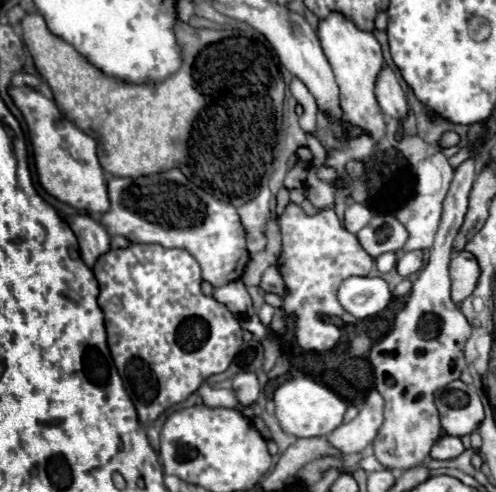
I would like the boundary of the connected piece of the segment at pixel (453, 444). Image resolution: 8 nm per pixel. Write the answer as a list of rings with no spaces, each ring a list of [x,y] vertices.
[[[442,435],[440,441],[436,441],[432,445],[430,457],[432,459],[454,459],[464,451],[464,445],[460,441],[460,437],[452,437],[452,435]]]

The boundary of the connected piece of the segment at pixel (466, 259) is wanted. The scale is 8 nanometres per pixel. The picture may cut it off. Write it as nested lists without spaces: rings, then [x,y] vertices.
[[[465,250],[451,253],[450,281],[452,281],[454,303],[462,303],[474,291],[478,277],[480,277],[480,267],[472,253]]]

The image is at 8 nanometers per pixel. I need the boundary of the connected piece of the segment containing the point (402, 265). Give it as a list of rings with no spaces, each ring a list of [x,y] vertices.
[[[410,251],[410,253],[404,253],[398,263],[396,263],[396,271],[402,275],[402,277],[412,277],[414,273],[418,273],[424,265],[424,259],[422,259],[422,251]]]

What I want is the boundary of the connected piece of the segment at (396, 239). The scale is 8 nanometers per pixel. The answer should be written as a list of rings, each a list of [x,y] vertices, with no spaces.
[[[390,213],[374,215],[372,221],[358,233],[358,241],[370,257],[378,257],[386,251],[398,251],[404,247],[406,239],[406,227]]]

